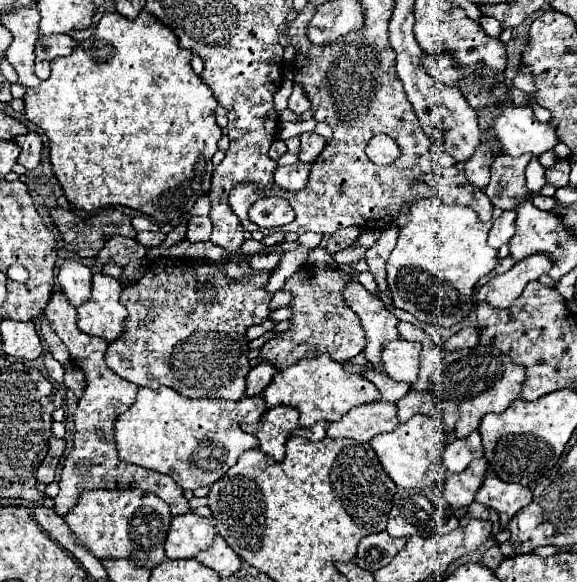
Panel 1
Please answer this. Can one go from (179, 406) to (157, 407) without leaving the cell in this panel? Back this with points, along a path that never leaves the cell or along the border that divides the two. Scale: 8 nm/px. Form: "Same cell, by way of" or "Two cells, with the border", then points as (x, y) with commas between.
Same cell, by way of (168, 400)

